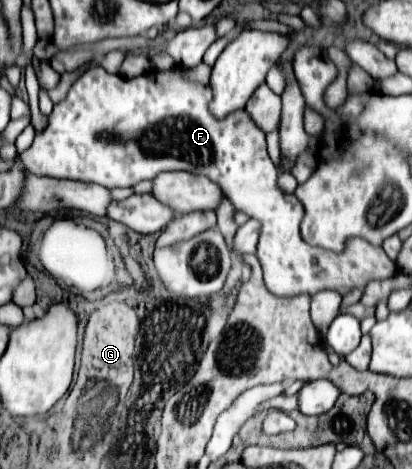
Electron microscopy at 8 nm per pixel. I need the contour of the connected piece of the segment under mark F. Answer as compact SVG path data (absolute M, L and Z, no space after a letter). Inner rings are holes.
M102 66L90 68L88 72L84 72L68 90L66 98L58 104L54 104L52 114L48 116L48 124L46 128L36 134L32 146L20 154L22 162L26 164L26 170L36 174L36 176L50 176L50 178L60 178L60 180L82 180L82 182L94 182L94 184L102 184L106 188L128 188L134 186L142 180L154 180L160 172L168 172L168 170L186 170L186 172L196 172L202 176L208 176L210 180L214 180L216 184L222 186L226 198L234 204L234 208L238 212L244 212L246 216L254 218L260 222L260 242L258 242L258 260L262 264L264 270L264 282L266 288L276 294L276 296L296 296L296 294L316 294L320 290L336 290L340 294L346 294L348 290L360 286L364 288L370 280L386 280L390 276L396 274L396 264L386 256L386 252L382 248L374 248L372 244L366 244L364 240L350 240L350 248L346 248L346 252L342 252L342 256L334 256L334 252L322 252L322 248L308 248L308 244L300 238L300 222L304 218L304 210L300 210L300 202L296 200L294 194L286 194L280 190L278 186L278 170L274 168L268 152L266 152L266 138L264 132L250 120L250 116L246 116L246 112L234 112L230 116L226 116L226 120L218 120L214 116L210 116L208 104L210 104L210 86L200 86L194 82L188 82L184 78L180 78L176 72L166 70L166 72L150 72L146 76L136 76L136 78L124 78L118 74L110 74L106 72Z

